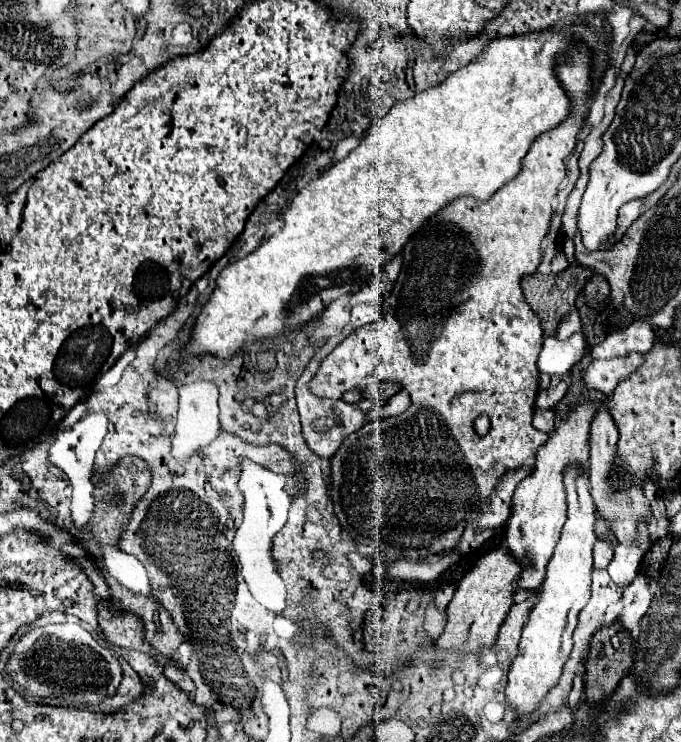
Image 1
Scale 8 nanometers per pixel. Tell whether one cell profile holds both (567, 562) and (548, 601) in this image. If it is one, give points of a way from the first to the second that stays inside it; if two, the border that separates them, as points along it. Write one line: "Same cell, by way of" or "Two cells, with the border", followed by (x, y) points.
Same cell, by way of (564, 586)

